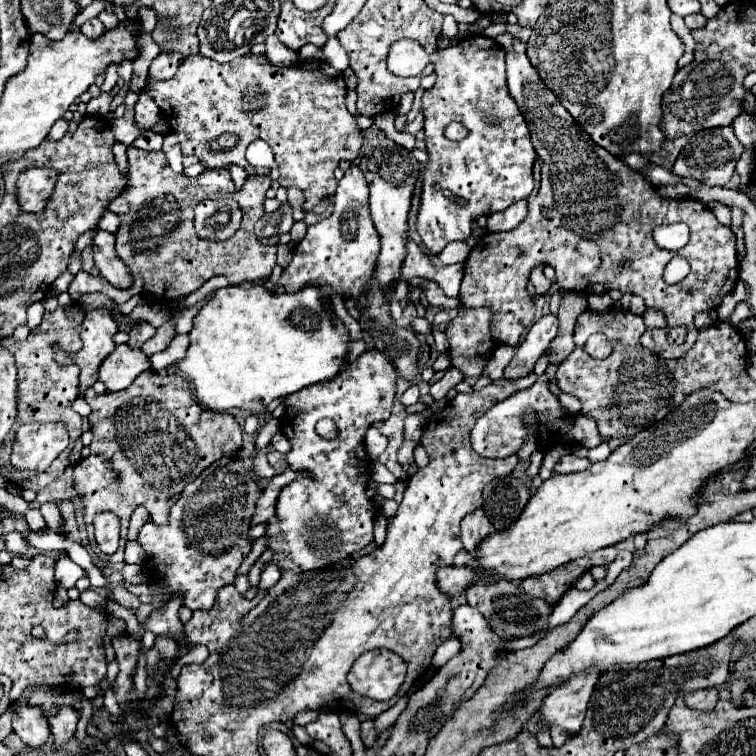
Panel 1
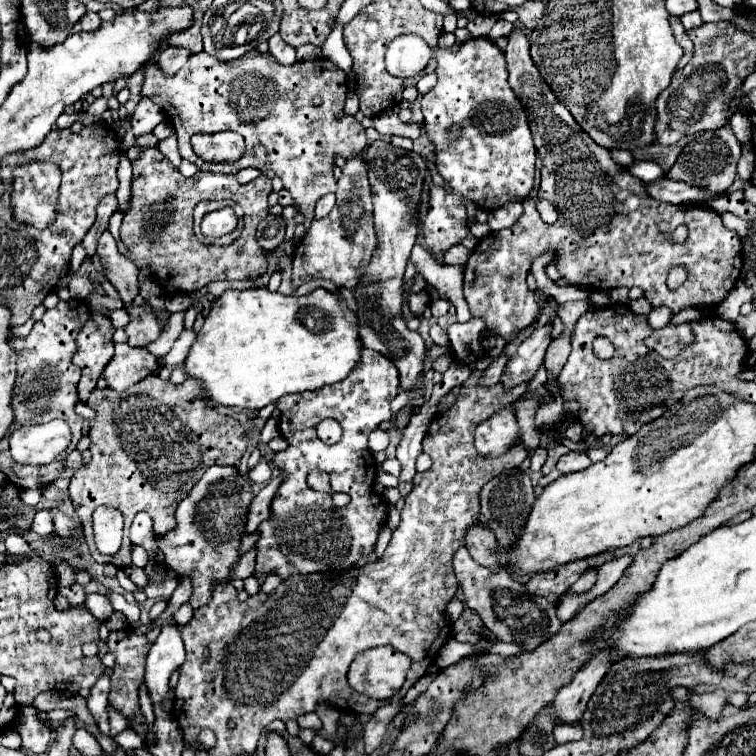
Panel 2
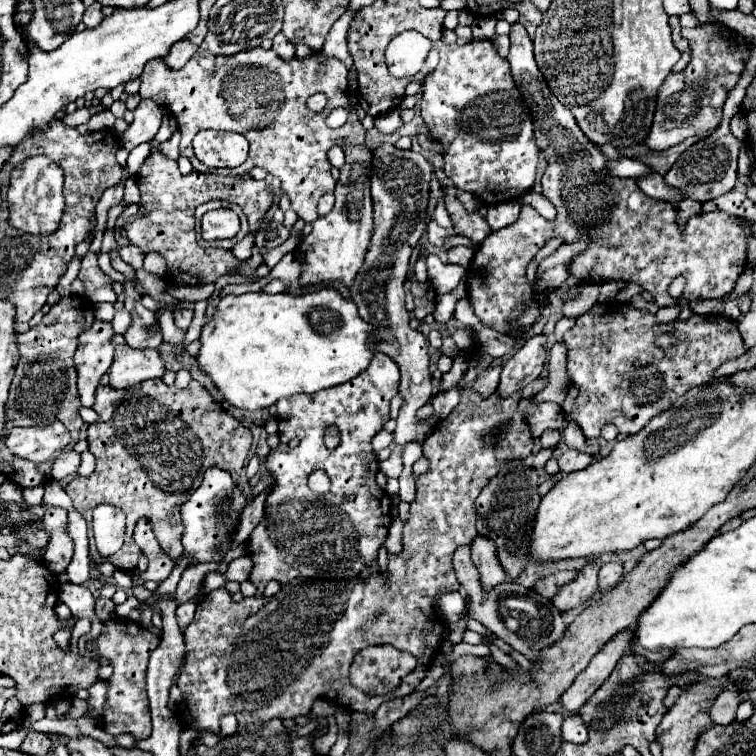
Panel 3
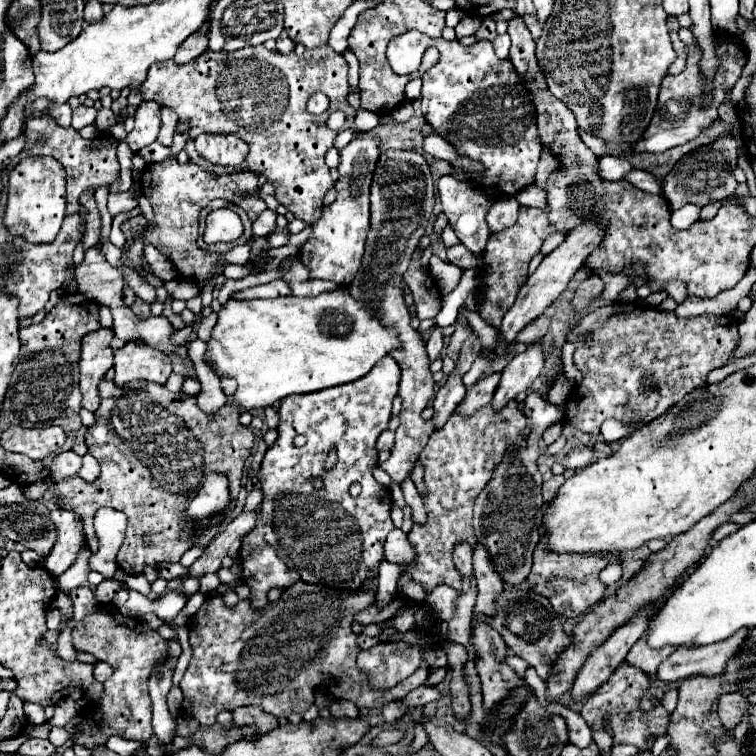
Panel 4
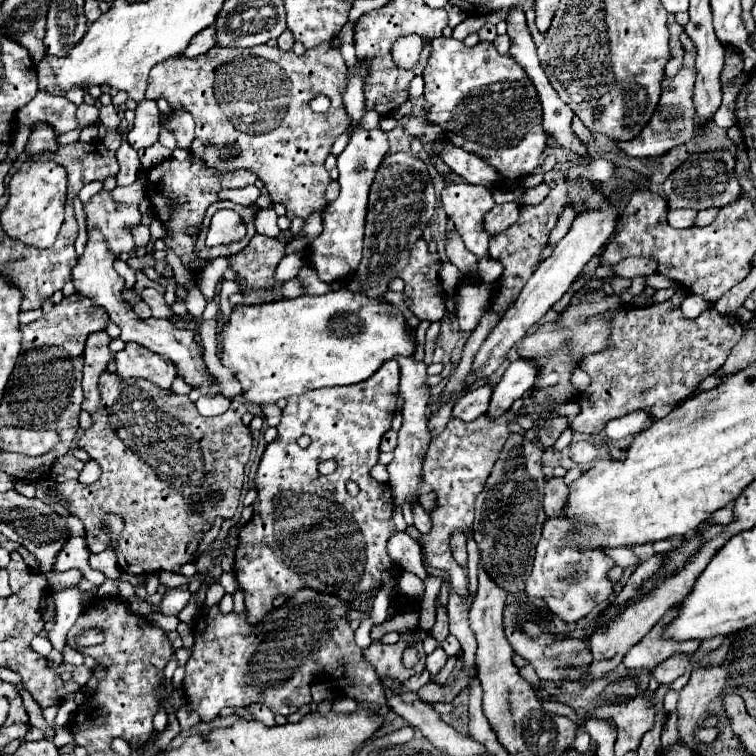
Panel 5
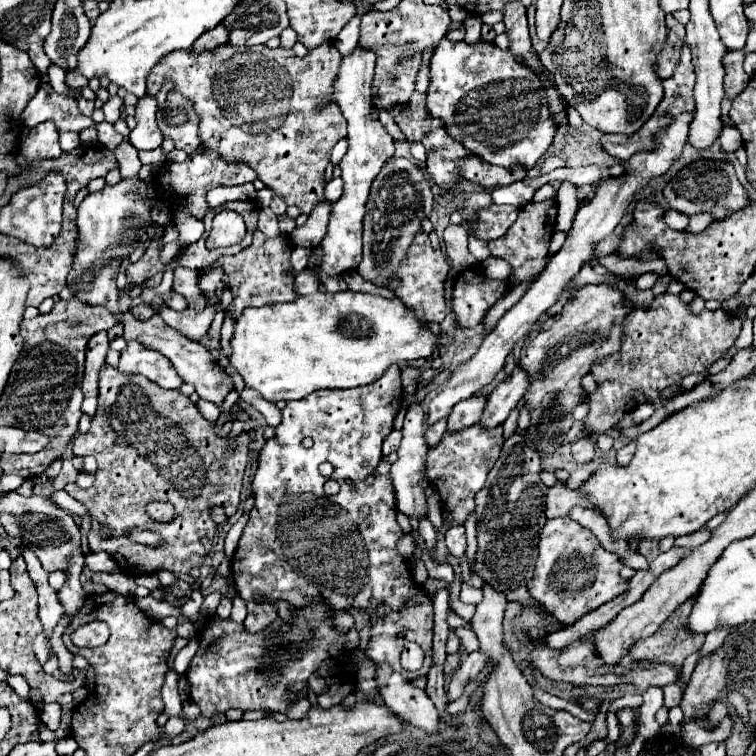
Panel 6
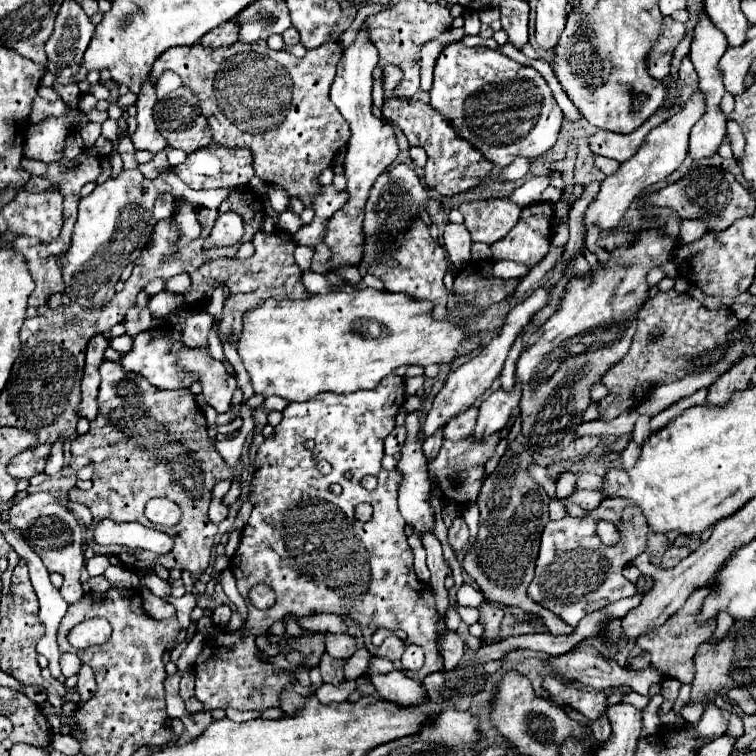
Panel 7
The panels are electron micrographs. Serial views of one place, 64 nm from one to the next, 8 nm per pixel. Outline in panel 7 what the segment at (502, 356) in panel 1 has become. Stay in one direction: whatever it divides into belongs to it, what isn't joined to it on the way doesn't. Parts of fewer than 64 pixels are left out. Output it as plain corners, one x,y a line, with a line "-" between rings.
472,406
470,410
466,410
466,414
460,414
458,418
454,418
454,422
450,422
444,428
444,438
460,440
460,438
470,436
476,426
476,416
478,416
478,410

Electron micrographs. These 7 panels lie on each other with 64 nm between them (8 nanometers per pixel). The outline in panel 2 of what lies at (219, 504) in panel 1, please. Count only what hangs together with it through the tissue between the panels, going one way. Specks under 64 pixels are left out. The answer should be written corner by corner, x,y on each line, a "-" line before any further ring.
212,466
204,472
200,482
194,486
194,490
190,490
190,494
180,502
180,506
176,510
178,526
170,534
166,534
166,538
158,538
158,546
164,552
166,568
176,570
180,578
188,576
194,582
194,594
190,598
192,608
198,608
198,606
204,606
206,602
210,602
210,594
212,594
214,586
218,582
222,582
224,578
228,578
232,566
238,562
238,558
240,558
238,546
244,536
244,524
246,524
246,514
248,514
250,502
252,502
250,482
244,476
240,476
236,468

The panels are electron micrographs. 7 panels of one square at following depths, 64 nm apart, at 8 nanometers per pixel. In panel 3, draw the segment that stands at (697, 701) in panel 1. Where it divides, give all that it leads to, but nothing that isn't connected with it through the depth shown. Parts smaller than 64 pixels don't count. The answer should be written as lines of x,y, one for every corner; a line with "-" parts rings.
724,690
720,692
720,696
714,700
712,704
712,710
710,710
710,716
716,724
720,726
726,726
726,724
732,724
734,718
736,718
736,708
740,706
742,698
738,696
736,690

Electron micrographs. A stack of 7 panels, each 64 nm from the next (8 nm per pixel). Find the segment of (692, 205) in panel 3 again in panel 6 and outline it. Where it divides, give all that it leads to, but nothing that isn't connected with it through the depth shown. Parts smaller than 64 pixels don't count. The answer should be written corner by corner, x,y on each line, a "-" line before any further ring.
670,209
666,212
667,223
672,230
684,230
688,224
688,218
684,214
678,214
678,211

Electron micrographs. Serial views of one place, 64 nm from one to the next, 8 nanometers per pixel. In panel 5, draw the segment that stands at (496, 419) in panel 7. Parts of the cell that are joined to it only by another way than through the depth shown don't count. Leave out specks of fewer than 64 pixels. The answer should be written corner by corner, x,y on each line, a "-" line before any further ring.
524,358
512,362
492,392
492,400
490,400
490,408
486,416
498,418
506,414
510,406
530,390
530,386
534,384
536,372
538,372
536,366
526,362

